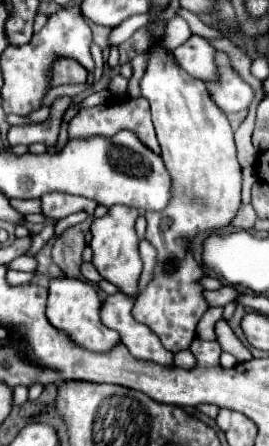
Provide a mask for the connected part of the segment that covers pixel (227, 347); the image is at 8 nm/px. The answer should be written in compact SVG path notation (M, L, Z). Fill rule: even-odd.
M221 319L221 321L215 323L215 333L217 333L217 341L219 341L221 349L227 351L227 353L231 353L233 357L237 357L237 361L249 361L249 359L253 359L251 351L247 347L243 347L243 343L235 337L235 333L231 331L231 327L227 325L225 319Z

